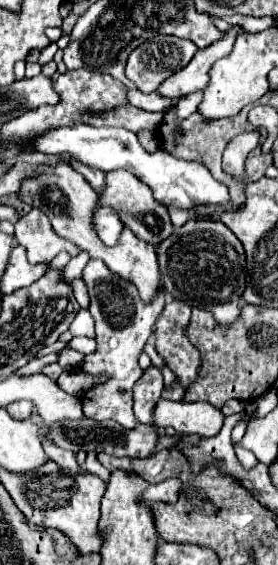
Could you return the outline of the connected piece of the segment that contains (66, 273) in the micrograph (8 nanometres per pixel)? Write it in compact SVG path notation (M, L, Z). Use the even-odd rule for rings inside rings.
M80 253L78 257L74 257L74 259L70 259L70 263L62 269L62 281L64 283L72 283L76 277L80 277L82 275L82 269L86 267L86 263L90 261L90 257L88 257L88 253Z

